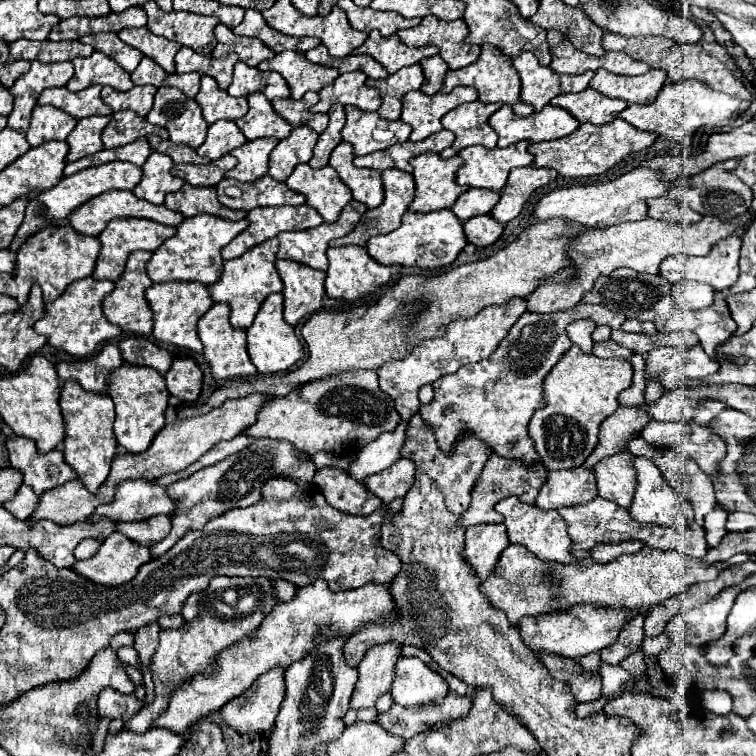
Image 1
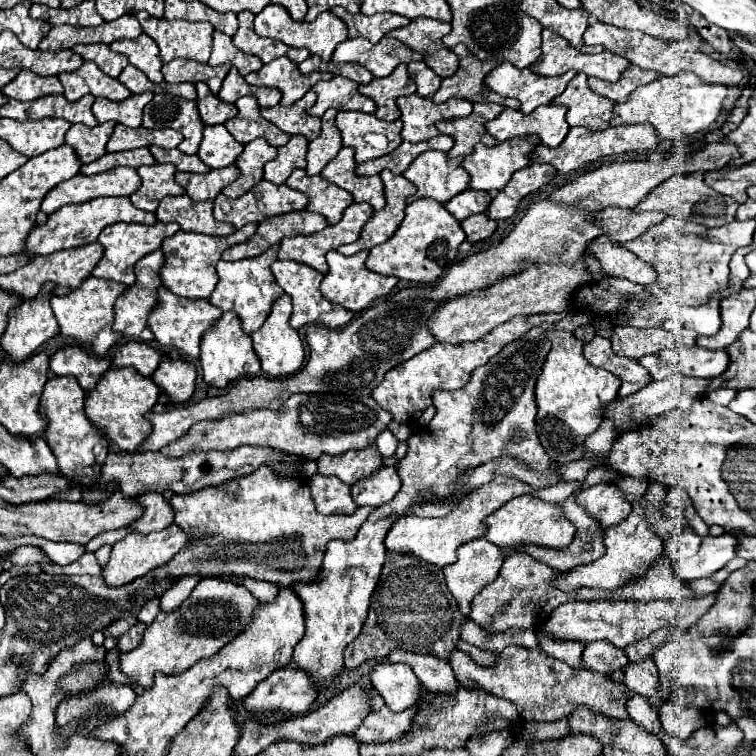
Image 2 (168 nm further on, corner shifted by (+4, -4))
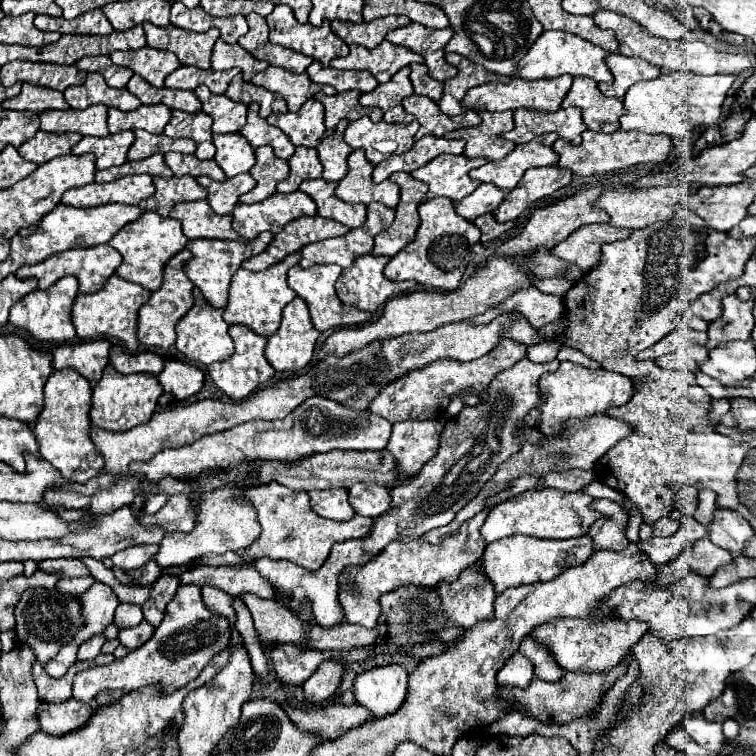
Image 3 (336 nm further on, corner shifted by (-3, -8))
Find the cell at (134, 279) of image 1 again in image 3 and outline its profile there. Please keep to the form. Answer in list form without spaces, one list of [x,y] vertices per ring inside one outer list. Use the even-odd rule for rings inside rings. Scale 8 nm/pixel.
[[[185,248],[179,254],[175,254],[163,272],[163,286],[151,294],[151,300],[147,304],[141,306],[139,310],[139,328],[137,328],[137,336],[141,344],[147,346],[157,346],[157,348],[169,348],[175,344],[177,334],[175,334],[175,326],[177,322],[191,310],[193,306],[193,284],[185,274],[185,262],[191,260],[191,252]]]

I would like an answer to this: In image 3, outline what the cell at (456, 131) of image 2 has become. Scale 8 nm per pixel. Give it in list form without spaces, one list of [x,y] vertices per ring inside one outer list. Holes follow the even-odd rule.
[[[481,110],[479,116],[483,118],[483,122],[479,126],[447,132],[445,138],[463,138],[467,142],[463,154],[469,158],[499,160],[499,158],[507,156],[517,144],[501,138],[501,134],[505,134],[513,128],[513,112],[511,110],[505,110],[505,112]]]

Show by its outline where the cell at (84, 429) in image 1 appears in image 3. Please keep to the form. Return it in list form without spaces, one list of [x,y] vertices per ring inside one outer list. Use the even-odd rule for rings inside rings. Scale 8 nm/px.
[[[55,370],[45,384],[45,406],[39,418],[31,424],[41,458],[53,464],[61,472],[61,476],[71,484],[87,482],[103,470],[103,456],[97,452],[89,438],[89,404],[91,386],[87,384],[87,380],[83,380],[83,376],[79,376],[77,372]]]

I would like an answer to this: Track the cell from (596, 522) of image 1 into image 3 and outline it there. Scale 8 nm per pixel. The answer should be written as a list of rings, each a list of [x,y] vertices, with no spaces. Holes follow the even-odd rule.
[[[509,536],[503,540],[495,540],[487,546],[479,566],[483,574],[495,586],[495,592],[503,592],[505,588],[519,586],[519,584],[533,584],[539,580],[551,580],[567,568],[583,564],[593,554],[593,542],[583,538],[569,538],[569,540],[541,540],[529,536]]]

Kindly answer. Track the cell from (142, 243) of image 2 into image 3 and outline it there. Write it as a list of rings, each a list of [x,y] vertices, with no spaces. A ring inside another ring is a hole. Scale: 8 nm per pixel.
[[[143,212],[141,218],[137,218],[135,222],[125,224],[111,240],[109,244],[115,246],[115,250],[121,252],[123,262],[117,268],[117,274],[125,280],[137,282],[143,288],[149,290],[159,290],[161,282],[163,282],[163,268],[167,264],[167,260],[171,256],[175,256],[177,252],[181,252],[187,246],[187,238],[181,232],[181,224],[175,218],[163,218],[155,212]]]

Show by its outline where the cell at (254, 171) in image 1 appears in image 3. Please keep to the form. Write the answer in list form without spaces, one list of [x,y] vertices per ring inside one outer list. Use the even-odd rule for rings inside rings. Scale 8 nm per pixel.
[[[259,146],[255,154],[257,154],[257,162],[251,168],[251,176],[257,180],[257,186],[239,198],[239,202],[245,204],[255,204],[273,196],[277,184],[289,176],[289,164],[277,158],[271,146]]]

